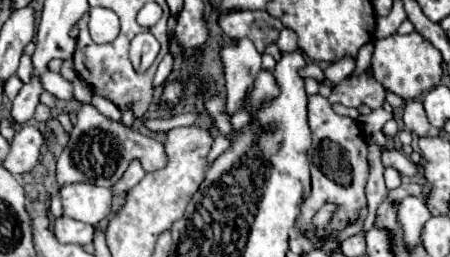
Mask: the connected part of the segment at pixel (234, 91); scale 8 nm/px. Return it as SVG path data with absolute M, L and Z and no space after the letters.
M238 39L238 43L230 43L220 49L220 61L226 75L226 109L232 115L238 111L246 97L246 89L254 83L256 73L262 69L262 59L250 39Z

